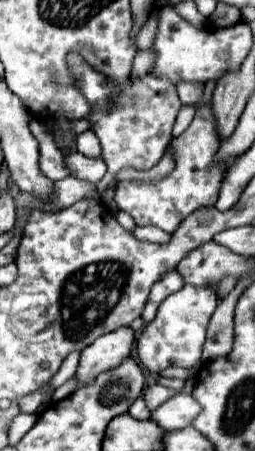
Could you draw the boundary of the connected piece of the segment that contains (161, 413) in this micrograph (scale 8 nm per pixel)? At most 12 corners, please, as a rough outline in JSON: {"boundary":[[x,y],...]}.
{"boundary":[[176,394],[152,410],[162,430],[190,426],[200,406],[190,394]]}

